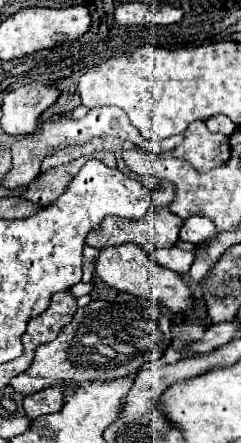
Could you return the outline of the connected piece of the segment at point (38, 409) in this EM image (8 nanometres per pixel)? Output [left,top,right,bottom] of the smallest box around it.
[23,386,63,420]

